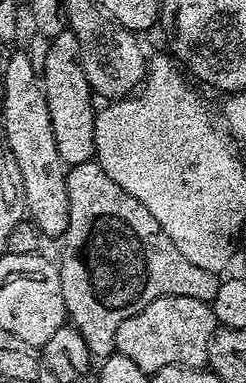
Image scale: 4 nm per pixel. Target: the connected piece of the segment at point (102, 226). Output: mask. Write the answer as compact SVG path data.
M97 160L72 165L66 171L68 187L68 227L61 238L62 258L57 258L60 287L64 295L64 307L69 324L84 335L84 343L88 343L91 358L105 359L116 351L116 331L124 319L132 319L136 311L144 311L148 303L161 297L184 295L188 299L200 299L212 303L216 299L216 291L220 291L219 274L204 271L204 267L196 267L190 262L164 235L164 227L156 223L156 219L140 203L140 199L132 199L116 179L108 179L108 175L98 165Z

